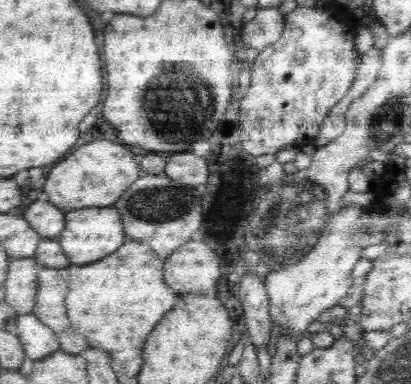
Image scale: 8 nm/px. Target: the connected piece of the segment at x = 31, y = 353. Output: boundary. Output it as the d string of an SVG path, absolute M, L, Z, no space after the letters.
M33 312L17 315L16 333L22 343L25 356L34 362L61 351L56 333L34 316Z

